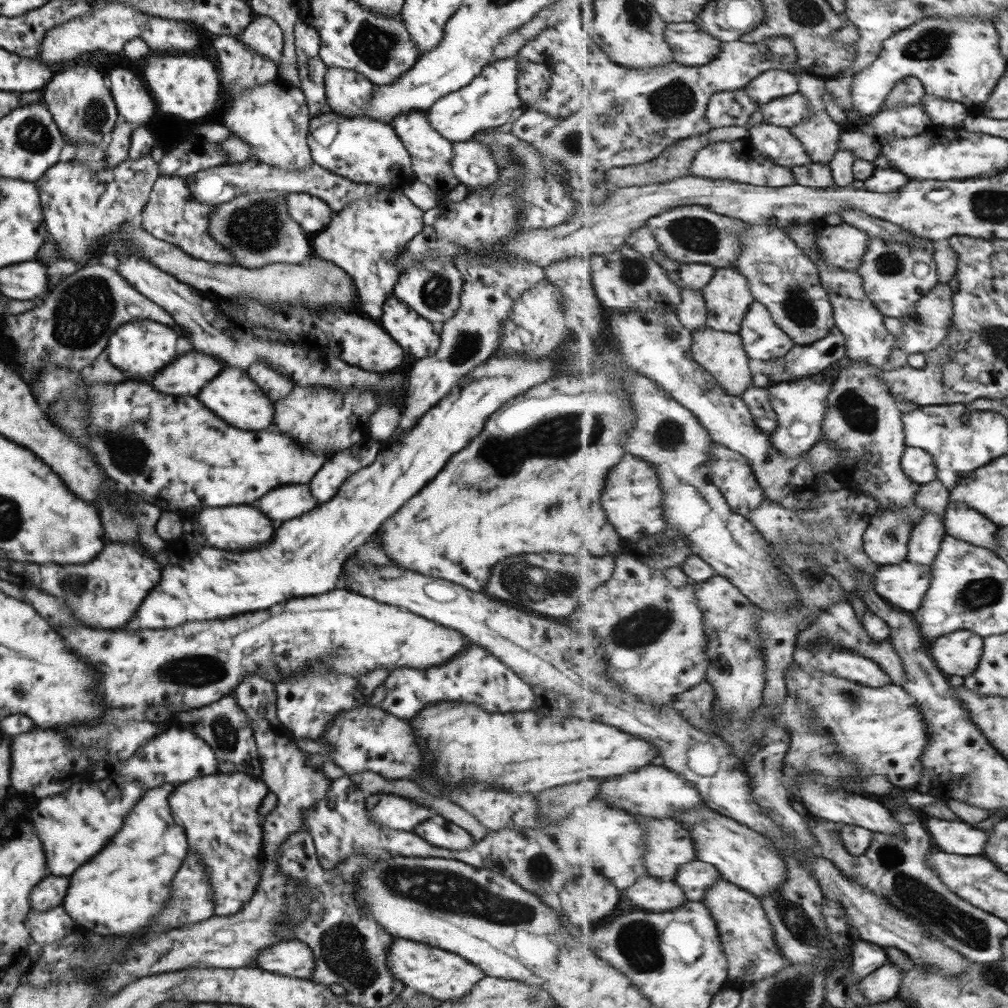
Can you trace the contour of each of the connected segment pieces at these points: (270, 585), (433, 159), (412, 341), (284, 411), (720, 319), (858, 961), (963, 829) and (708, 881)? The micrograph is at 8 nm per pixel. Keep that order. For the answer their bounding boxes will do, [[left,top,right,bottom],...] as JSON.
[[123,354,557,630],[388,111,459,199],[377,294,439,358],[273,386,377,455],[702,267,756,333],[851,939,889,980],[924,817,988,857],[669,860,723,901]]

